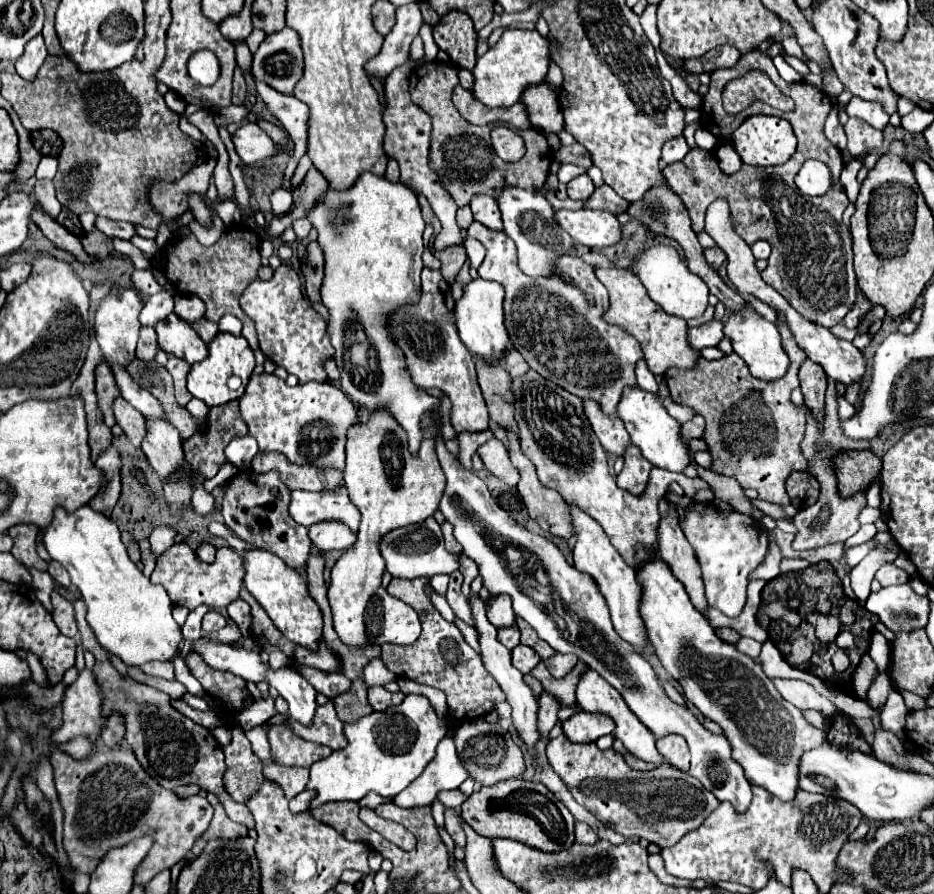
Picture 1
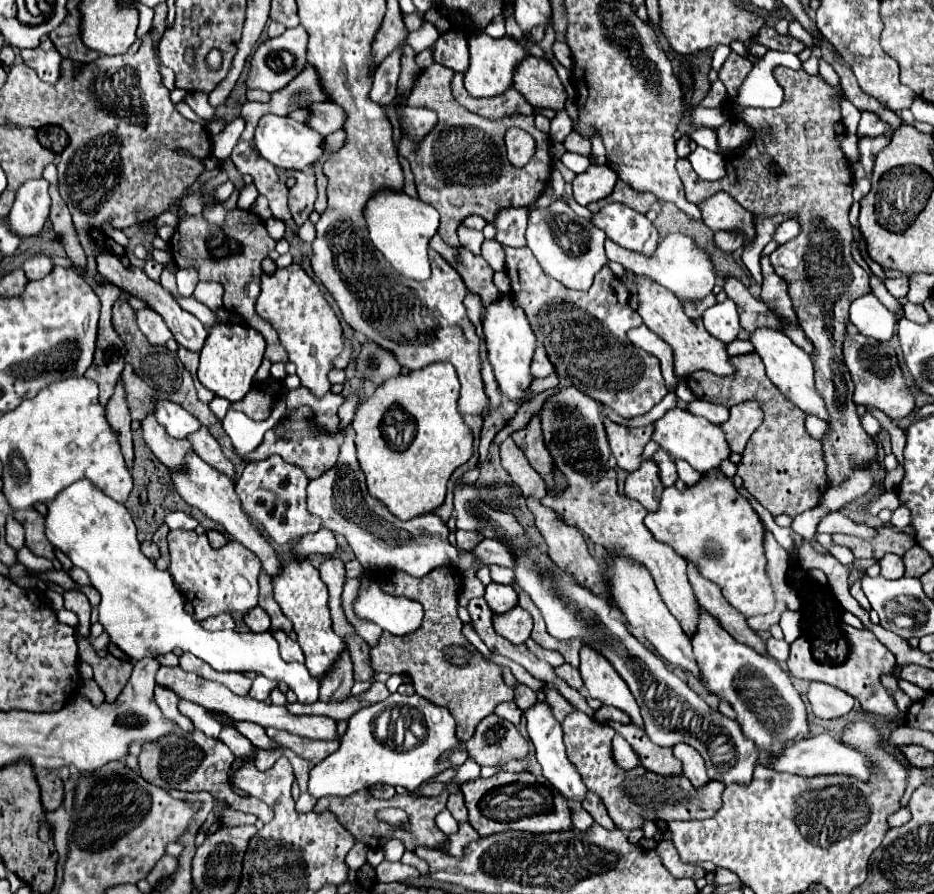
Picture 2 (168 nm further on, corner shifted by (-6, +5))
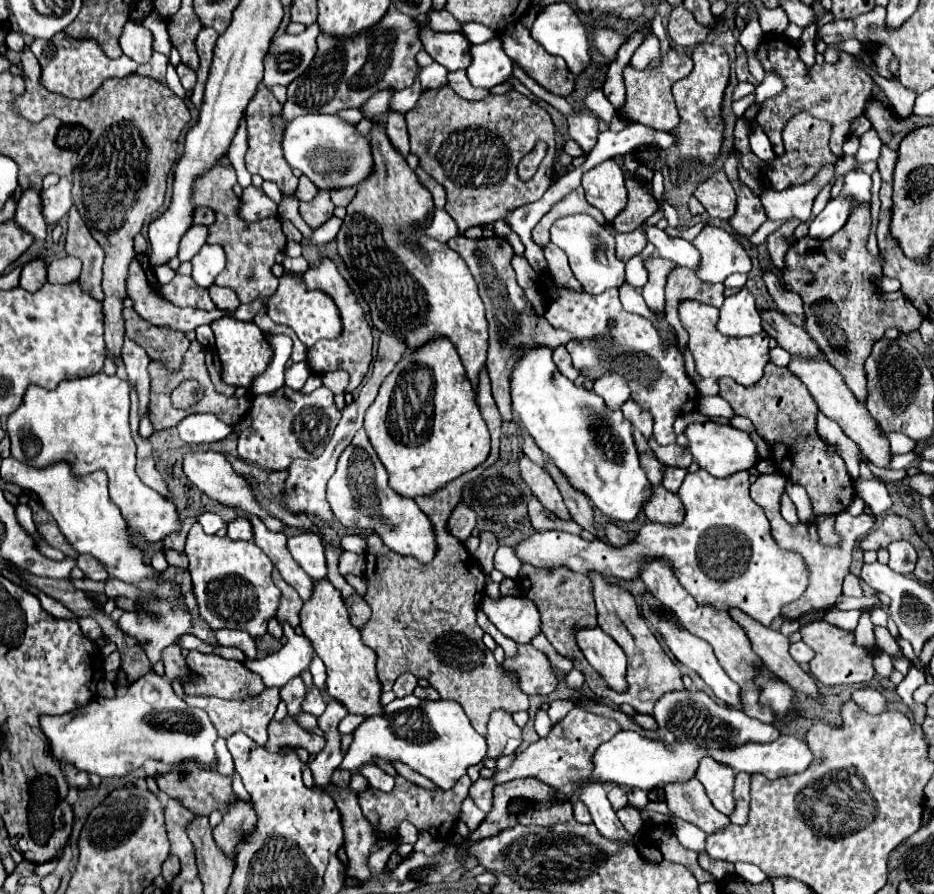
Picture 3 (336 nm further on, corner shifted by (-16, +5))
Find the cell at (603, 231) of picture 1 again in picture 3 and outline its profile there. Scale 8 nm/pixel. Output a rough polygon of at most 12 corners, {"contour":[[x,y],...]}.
{"contour":[[644,223],[662,259],[696,269],[700,253],[682,237]]}

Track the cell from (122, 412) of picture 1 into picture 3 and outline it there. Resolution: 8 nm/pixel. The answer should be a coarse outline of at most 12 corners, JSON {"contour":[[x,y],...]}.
{"contour":[[184,453],[186,477],[210,499],[264,519],[284,523],[264,511],[244,477],[222,453]]}

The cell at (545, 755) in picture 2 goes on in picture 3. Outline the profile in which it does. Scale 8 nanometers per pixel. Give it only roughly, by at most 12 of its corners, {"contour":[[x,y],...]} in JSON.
{"contour":[[584,785],[580,799],[598,831],[630,841],[602,785]]}

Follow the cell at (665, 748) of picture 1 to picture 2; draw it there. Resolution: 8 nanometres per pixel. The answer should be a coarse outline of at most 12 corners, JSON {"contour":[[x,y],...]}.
{"contour":[[688,745],[672,747],[694,789],[710,783],[704,759]]}

